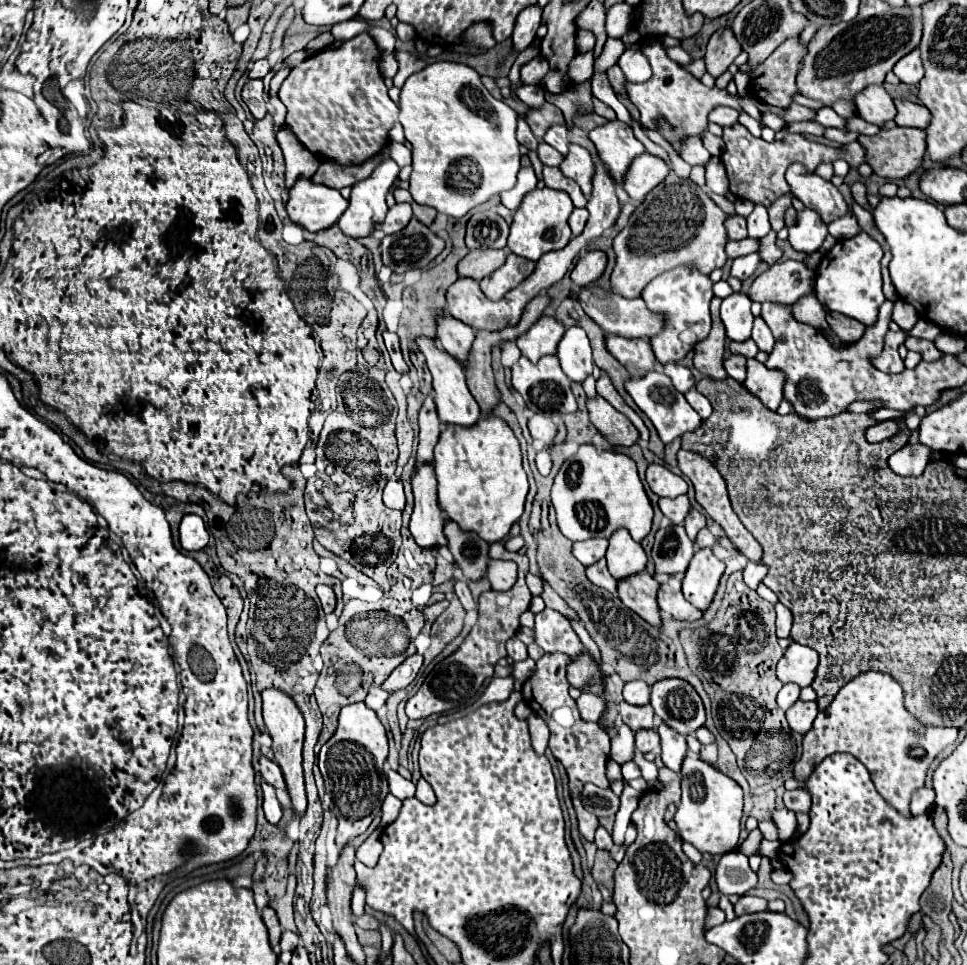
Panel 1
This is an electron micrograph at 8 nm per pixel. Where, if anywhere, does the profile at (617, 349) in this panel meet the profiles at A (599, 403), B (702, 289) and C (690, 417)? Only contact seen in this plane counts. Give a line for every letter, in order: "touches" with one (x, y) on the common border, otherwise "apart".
A: apart
B: touches (653, 353)
C: touches (645, 373)

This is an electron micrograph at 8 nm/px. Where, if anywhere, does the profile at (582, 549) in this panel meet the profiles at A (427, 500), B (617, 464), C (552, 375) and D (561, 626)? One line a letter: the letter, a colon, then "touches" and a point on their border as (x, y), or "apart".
A: apart
B: touches (591, 538)
C: apart
D: apart

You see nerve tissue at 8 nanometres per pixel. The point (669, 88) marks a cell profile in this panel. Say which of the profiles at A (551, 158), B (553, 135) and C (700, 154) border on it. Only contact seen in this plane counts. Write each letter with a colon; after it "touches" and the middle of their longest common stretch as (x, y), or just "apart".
A: apart
B: apart
C: touches (690, 136)

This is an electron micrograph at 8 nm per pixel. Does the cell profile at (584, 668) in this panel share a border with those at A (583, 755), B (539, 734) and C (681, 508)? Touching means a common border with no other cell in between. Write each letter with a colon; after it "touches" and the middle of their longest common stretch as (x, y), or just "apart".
A: touches (565, 672)
B: apart
C: apart

